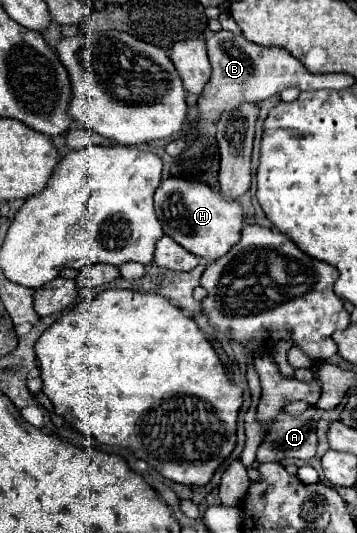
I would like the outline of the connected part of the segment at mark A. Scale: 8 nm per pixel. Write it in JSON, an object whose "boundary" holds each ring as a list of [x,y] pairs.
{"boundary":[[[310,406],[298,416],[284,412],[272,426],[268,440],[258,448],[258,462],[282,462],[288,458],[310,460],[316,456],[316,424],[322,420],[322,410]]]}

